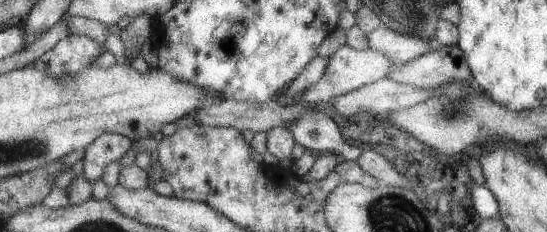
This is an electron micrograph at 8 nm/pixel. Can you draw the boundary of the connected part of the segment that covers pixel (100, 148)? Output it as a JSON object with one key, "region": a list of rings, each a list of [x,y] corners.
{"region":[[[105,133],[83,150],[83,169],[81,178],[94,184],[101,180],[103,169],[108,164],[118,161],[131,148],[132,142],[127,137],[116,133]]]}

